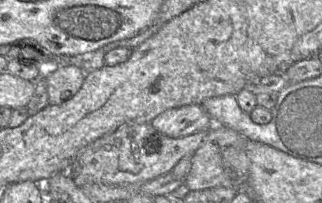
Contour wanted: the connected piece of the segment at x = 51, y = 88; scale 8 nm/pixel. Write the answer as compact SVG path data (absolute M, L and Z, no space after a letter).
M60 65L43 77L47 84L49 105L60 105L72 98L81 88L86 72L76 65Z

